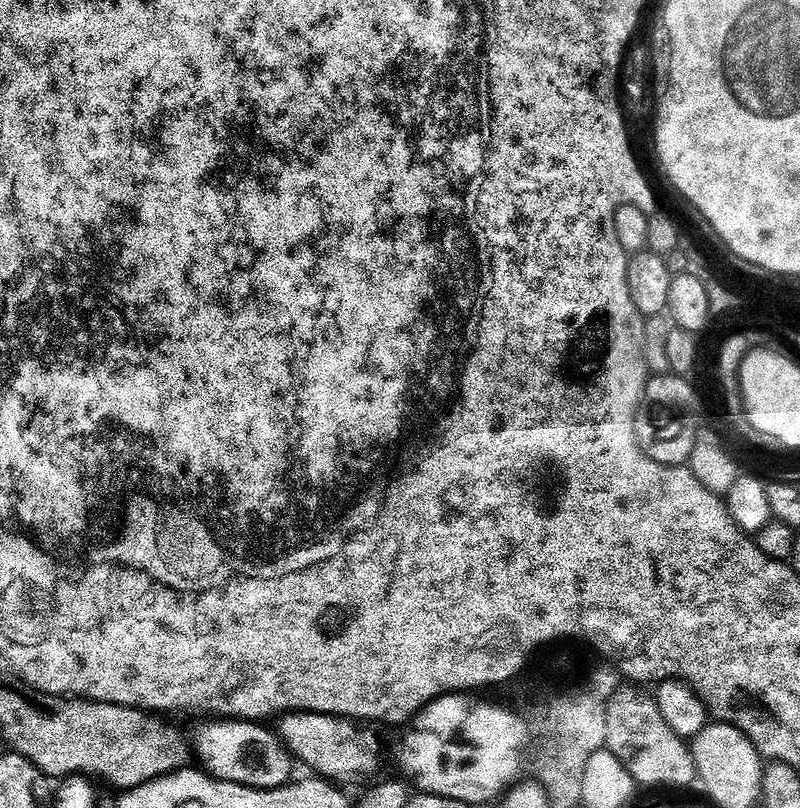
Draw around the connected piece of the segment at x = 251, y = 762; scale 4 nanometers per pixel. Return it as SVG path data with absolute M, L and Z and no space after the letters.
M208 718L205 724L200 724L190 736L190 748L200 759L199 767L215 780L230 784L241 784L247 788L282 788L293 779L292 764L294 757L288 751L284 741L275 731L263 728L263 723L249 722L244 718Z

